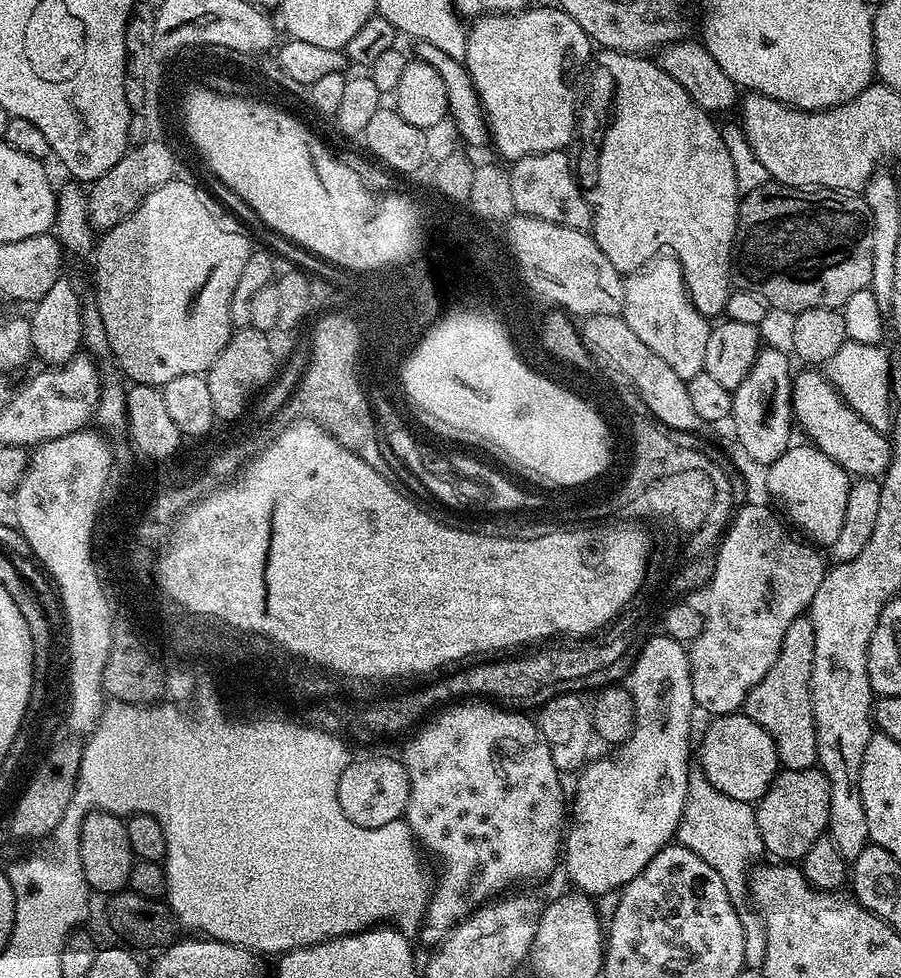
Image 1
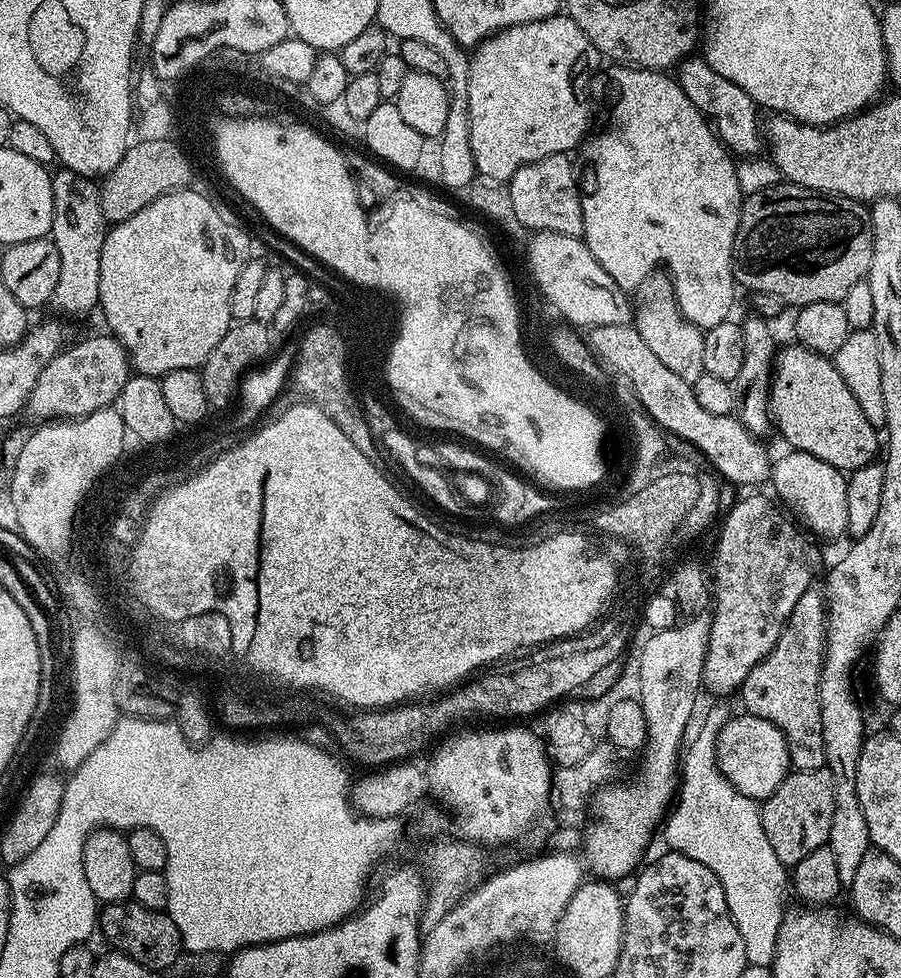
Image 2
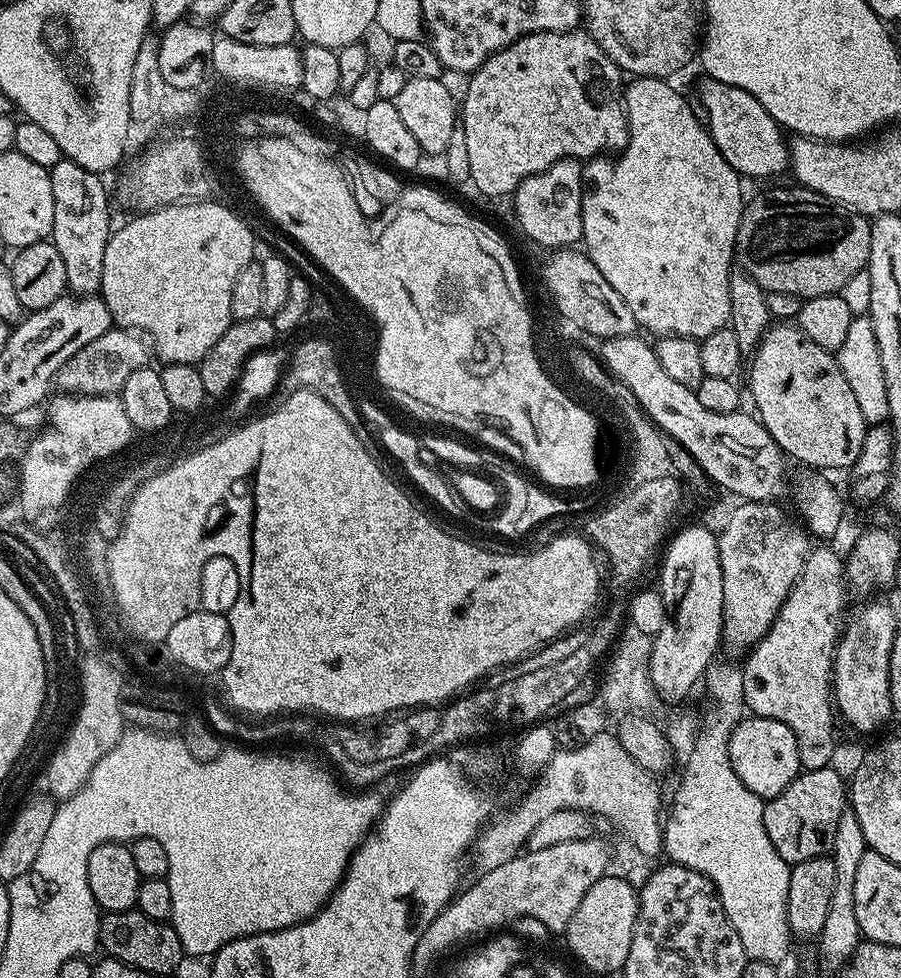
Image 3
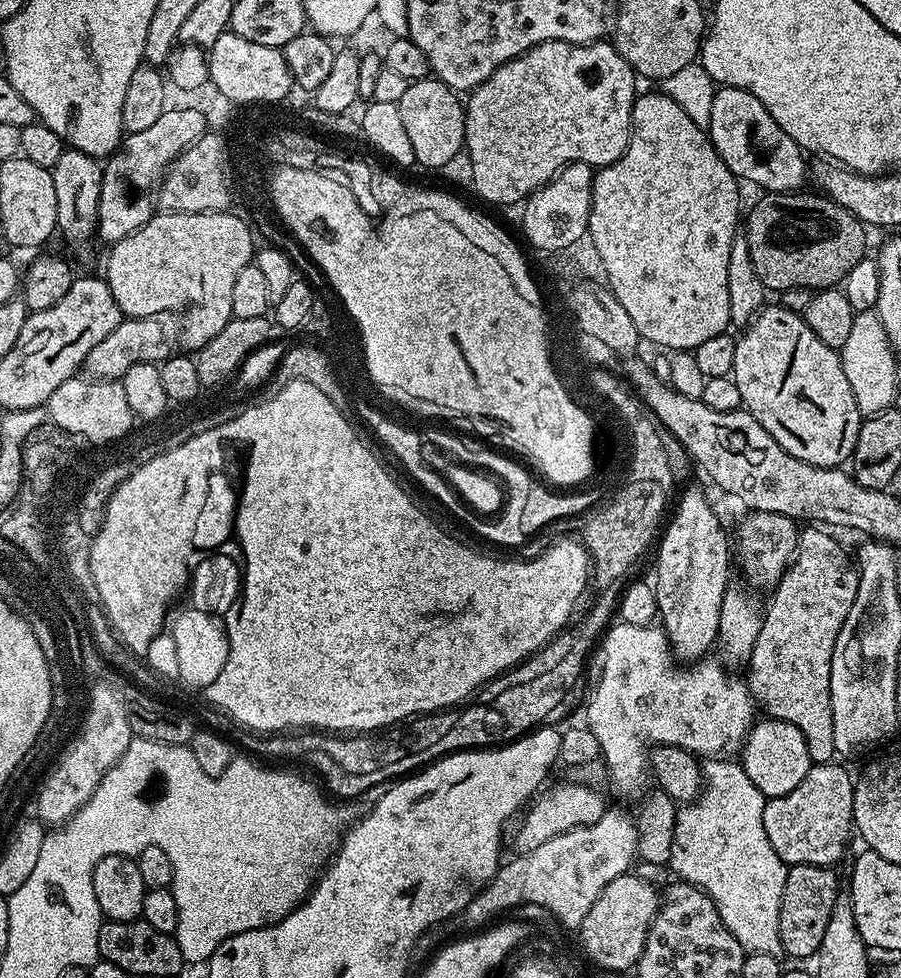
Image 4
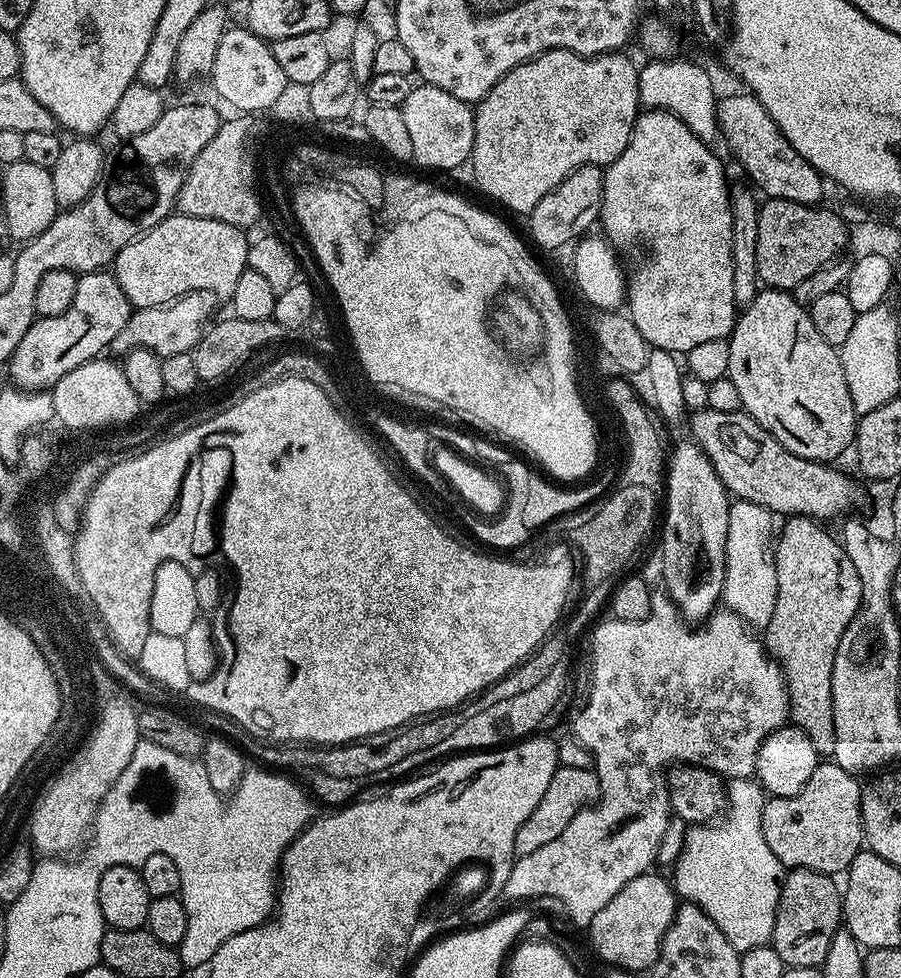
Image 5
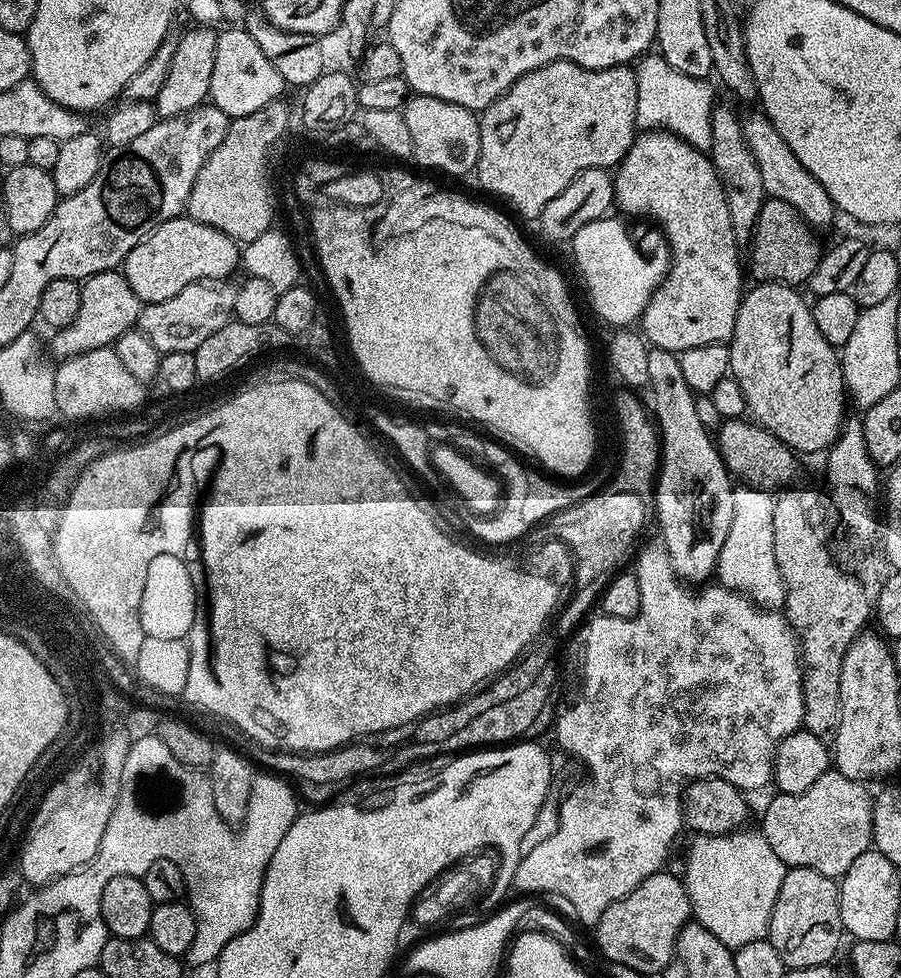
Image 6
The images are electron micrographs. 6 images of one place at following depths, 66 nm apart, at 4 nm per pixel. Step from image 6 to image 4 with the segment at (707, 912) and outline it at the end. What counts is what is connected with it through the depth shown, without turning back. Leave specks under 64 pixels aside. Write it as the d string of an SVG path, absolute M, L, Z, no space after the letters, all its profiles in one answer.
M710 758L702 766L704 782L698 797L677 809L671 858L668 868L685 883L699 886L715 902L722 922L734 934L745 953L783 955L778 918L781 912L782 892L785 890L789 867L778 858L765 832L763 815L765 797L746 774L743 765L730 758Z

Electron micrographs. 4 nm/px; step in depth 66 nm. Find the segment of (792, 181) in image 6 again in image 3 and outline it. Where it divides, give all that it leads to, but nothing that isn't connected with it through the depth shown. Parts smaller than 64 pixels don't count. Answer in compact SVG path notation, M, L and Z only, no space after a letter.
M707 78L701 81L700 100L704 103L707 130L722 158L730 162L735 172L744 178L753 176L756 180L768 180L771 176L787 173L790 168L790 144L787 139L784 141L785 133L780 125L770 118L770 114L766 114L766 106L762 106L754 94L738 90L738 86Z

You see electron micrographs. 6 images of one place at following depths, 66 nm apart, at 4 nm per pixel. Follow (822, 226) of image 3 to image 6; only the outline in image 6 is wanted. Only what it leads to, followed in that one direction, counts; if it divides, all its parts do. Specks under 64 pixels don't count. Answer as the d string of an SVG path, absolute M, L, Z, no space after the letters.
M765 199L762 210L758 214L756 231L752 233L752 243L750 245L750 251L752 251L752 272L757 276L755 279L760 282L775 282L793 286L800 286L800 283L803 285L808 282L814 274L815 268L819 266L822 255L820 240L815 235L819 236L812 225L801 218L794 206L790 206L781 200Z

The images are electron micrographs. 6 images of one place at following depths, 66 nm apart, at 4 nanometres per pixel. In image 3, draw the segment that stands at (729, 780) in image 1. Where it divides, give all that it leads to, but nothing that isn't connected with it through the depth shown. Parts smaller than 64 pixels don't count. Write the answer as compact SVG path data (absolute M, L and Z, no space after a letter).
M749 715L742 719L729 739L729 758L734 773L738 774L746 789L765 802L782 794L782 790L786 790L786 786L790 786L792 779L802 771L794 730L782 722L774 722L774 718Z

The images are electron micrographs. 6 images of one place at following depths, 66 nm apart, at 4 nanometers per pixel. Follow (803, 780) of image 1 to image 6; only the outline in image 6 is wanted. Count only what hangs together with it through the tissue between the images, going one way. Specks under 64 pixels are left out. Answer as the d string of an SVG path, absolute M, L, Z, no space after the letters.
M829 770L802 794L780 792L764 808L762 835L788 868L809 868L839 878L872 843L873 793L837 770Z

